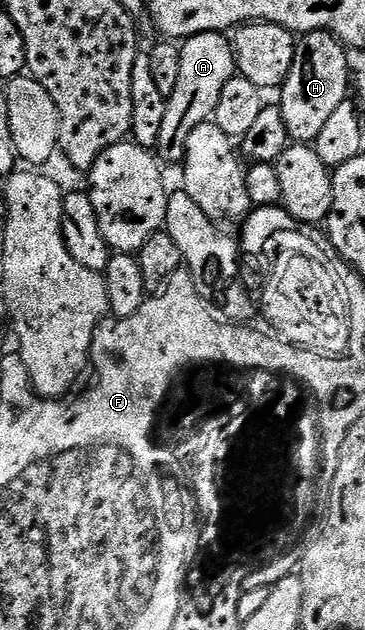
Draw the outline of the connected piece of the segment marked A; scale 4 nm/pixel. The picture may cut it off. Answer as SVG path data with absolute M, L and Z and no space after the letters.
M218 31L194 35L191 39L182 40L181 77L177 77L177 89L167 100L165 121L161 124L161 137L157 148L164 160L175 165L182 164L187 158L187 142L189 133L197 129L197 125L208 122L217 109L217 101L221 101L221 89L227 82L235 78L235 49L232 40Z

